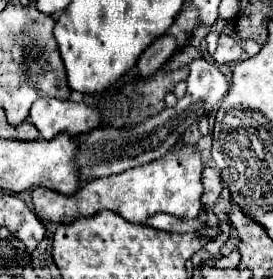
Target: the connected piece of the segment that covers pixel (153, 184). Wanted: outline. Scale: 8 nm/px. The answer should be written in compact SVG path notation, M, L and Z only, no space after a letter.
M183 142L183 146L171 148L165 158L153 160L153 164L145 164L145 168L133 168L133 172L121 172L121 176L91 180L73 196L63 196L39 186L31 192L31 200L35 214L41 220L51 220L57 224L71 224L73 220L93 216L103 208L113 210L131 222L145 222L157 212L165 212L177 218L197 218L197 214L203 210L201 172L203 166L197 148Z

